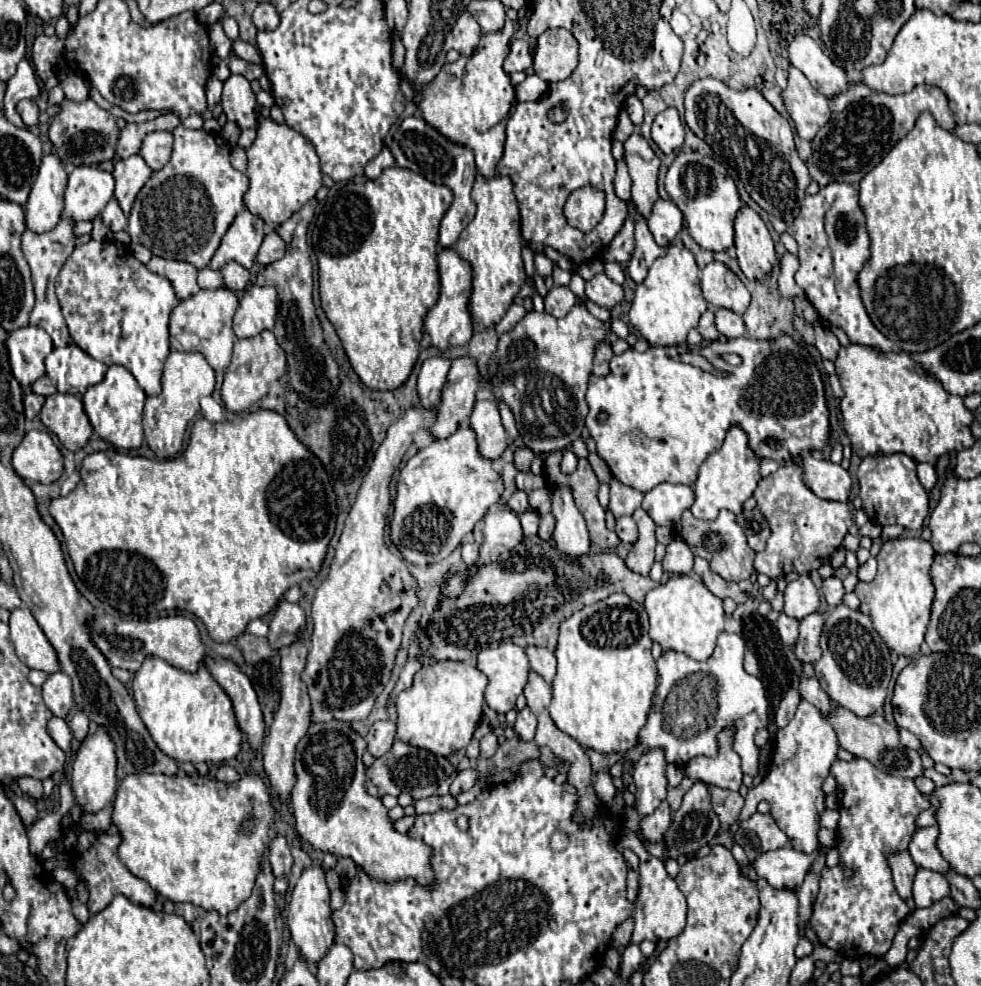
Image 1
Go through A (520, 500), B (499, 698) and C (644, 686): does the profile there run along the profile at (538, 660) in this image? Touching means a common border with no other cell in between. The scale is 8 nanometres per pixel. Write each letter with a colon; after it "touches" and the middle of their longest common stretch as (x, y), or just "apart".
A: apart
B: touches (527, 659)
C: touches (555, 667)

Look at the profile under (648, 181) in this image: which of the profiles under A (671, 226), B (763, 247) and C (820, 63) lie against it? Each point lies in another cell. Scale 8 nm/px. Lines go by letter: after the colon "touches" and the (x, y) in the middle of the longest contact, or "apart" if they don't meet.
A: touches (651, 207)
B: apart
C: apart

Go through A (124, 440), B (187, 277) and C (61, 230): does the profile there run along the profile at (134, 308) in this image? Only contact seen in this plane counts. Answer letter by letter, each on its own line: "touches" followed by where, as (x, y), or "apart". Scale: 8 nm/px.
A: touches (132, 376)
B: touches (164, 278)
C: touches (58, 299)

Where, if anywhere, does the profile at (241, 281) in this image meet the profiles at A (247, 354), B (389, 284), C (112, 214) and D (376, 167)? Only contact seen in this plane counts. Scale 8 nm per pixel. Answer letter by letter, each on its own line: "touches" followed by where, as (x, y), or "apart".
A: apart
B: apart
C: apart
D: apart

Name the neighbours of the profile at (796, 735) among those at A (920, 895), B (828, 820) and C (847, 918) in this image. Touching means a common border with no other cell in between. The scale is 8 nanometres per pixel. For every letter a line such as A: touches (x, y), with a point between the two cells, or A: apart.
A: apart
B: touches (818, 816)
C: touches (830, 765)

